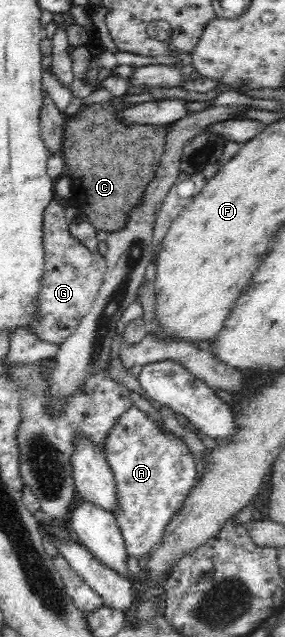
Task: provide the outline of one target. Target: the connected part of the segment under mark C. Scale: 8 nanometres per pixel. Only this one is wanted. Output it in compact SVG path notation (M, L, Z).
M91 105L85 107L79 117L71 116L66 123L62 139L62 153L65 175L71 178L72 198L87 215L90 225L97 231L111 233L121 230L126 225L128 214L133 205L137 205L143 197L143 189L153 180L154 173L162 161L165 135L169 131L167 125L124 125L116 121L118 112L125 109L121 105Z

